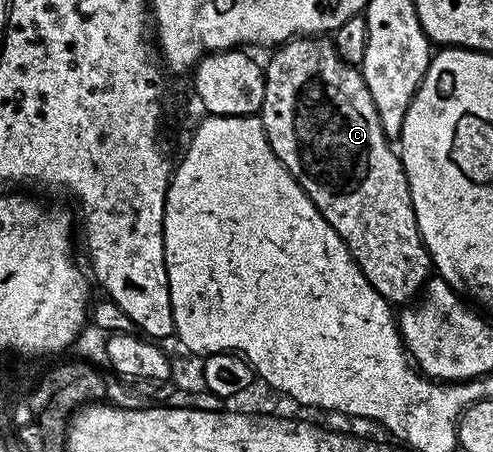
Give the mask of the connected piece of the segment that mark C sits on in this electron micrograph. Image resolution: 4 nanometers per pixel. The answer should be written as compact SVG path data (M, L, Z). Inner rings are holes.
M326 35L296 37L271 53L274 54L270 62L264 65L266 78L260 116L276 159L300 183L316 211L328 219L332 231L344 239L352 259L356 259L360 271L364 271L364 279L372 283L374 290L394 307L413 302L432 276L432 262L416 223L406 168L395 146L394 149L390 146L391 138L380 123L376 103L372 103L372 91L364 83L361 68L348 64Z

